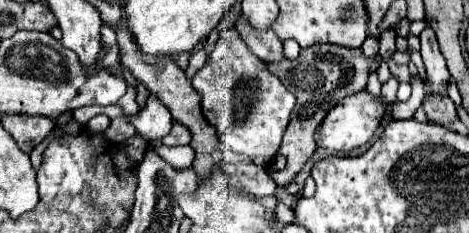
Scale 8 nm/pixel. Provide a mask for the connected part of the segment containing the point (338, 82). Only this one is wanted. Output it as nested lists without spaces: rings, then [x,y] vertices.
[[[320,43],[312,45],[308,49],[302,49],[298,59],[294,61],[280,61],[268,65],[268,69],[282,81],[282,85],[288,91],[294,91],[296,95],[296,105],[290,113],[290,123],[284,133],[282,145],[280,145],[280,155],[286,157],[286,167],[282,171],[272,171],[270,177],[274,179],[276,185],[284,187],[288,185],[296,173],[304,167],[304,163],[312,157],[316,143],[314,143],[314,133],[318,131],[320,123],[328,115],[332,107],[336,107],[342,99],[360,93],[366,89],[368,83],[368,73],[370,73],[370,59],[364,57],[360,49],[350,49],[334,43]]]

